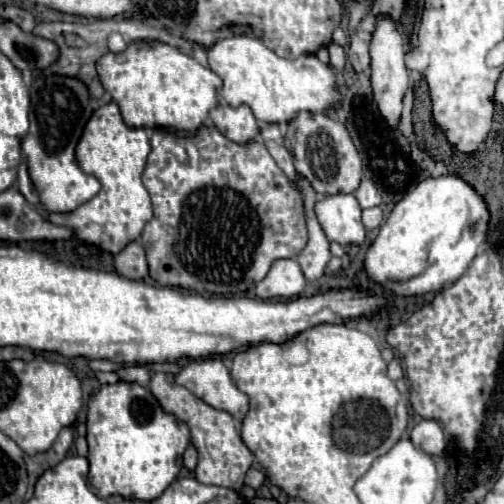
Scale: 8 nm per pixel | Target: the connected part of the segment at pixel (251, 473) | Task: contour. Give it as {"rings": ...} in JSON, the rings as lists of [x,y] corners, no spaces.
{"rings":[[[249,469],[247,471],[247,477],[245,477],[245,483],[249,485],[249,487],[253,487],[253,489],[259,489],[261,485],[263,485],[263,481],[265,481],[265,473],[261,471],[261,469]]]}

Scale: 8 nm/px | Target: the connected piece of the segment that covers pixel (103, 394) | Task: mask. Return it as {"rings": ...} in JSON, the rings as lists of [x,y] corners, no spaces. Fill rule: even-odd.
{"rings":[[[119,381],[115,385],[101,385],[101,389],[95,391],[87,403],[87,459],[91,463],[89,489],[101,499],[121,495],[127,499],[153,501],[171,485],[171,481],[183,469],[181,457],[189,441],[189,427],[175,415],[165,413],[149,389],[127,381]]]}

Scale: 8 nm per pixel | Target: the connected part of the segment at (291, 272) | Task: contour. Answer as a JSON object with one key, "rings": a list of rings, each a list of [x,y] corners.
{"rings":[[[277,259],[263,281],[255,285],[259,299],[297,297],[305,291],[305,277],[297,259]]]}

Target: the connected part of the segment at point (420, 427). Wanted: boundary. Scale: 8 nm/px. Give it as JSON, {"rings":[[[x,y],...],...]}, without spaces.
{"rings":[[[421,421],[411,431],[411,441],[417,449],[431,455],[441,455],[445,449],[445,435],[437,421]]]}

